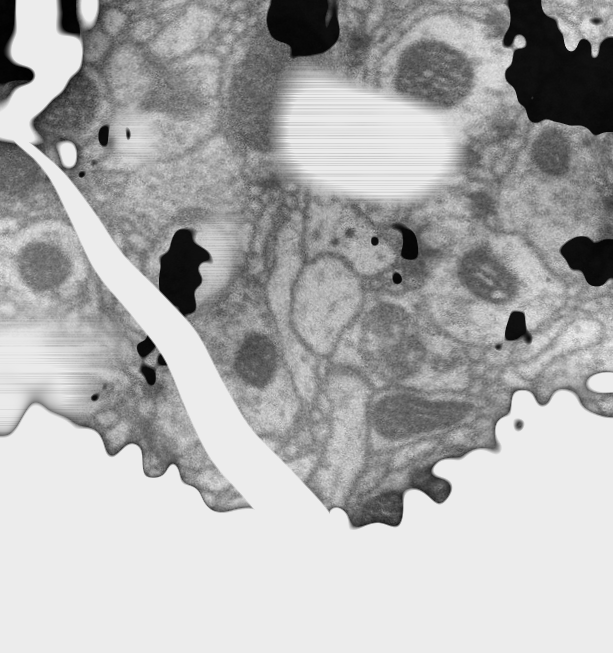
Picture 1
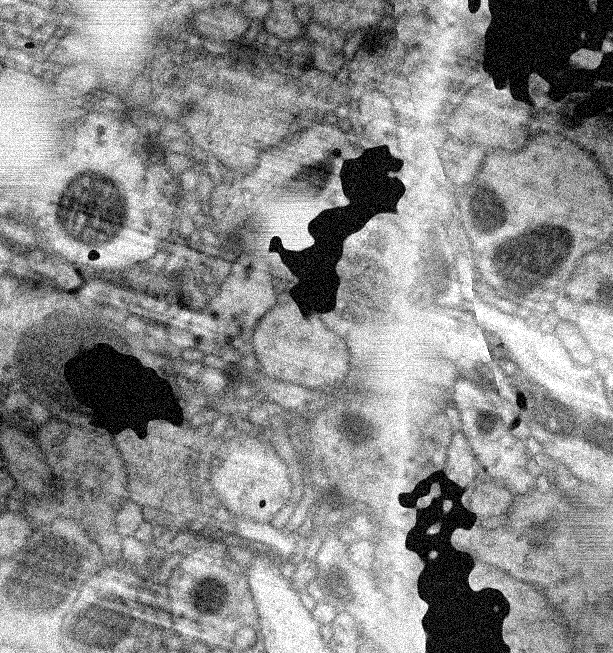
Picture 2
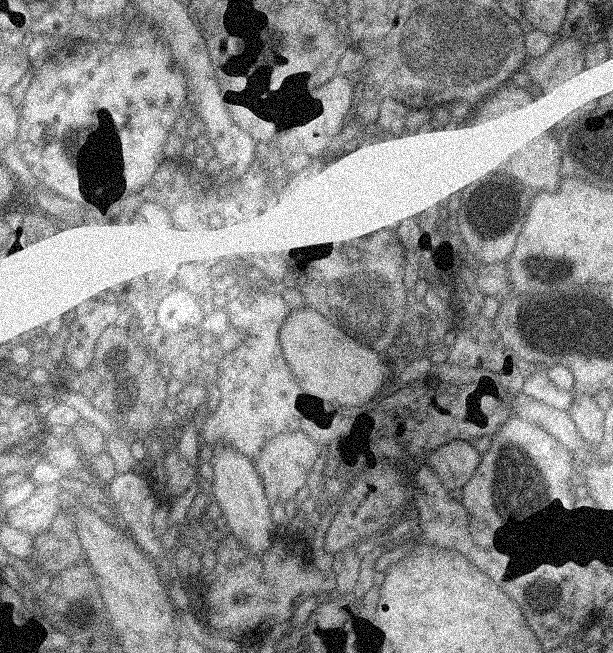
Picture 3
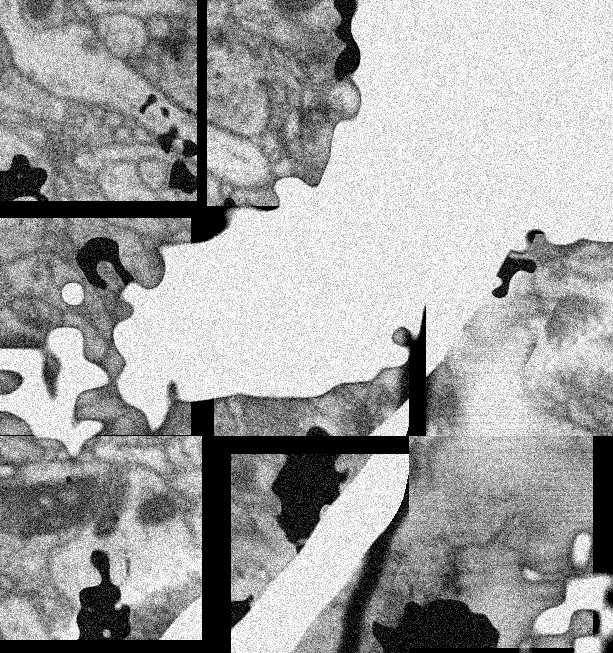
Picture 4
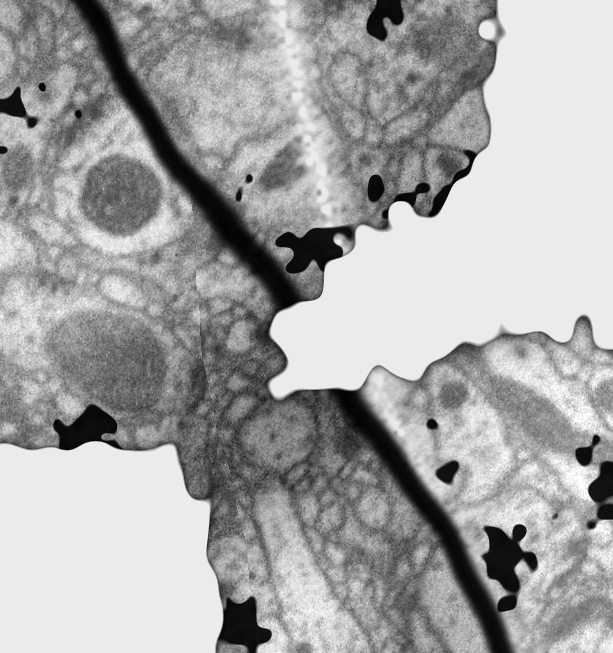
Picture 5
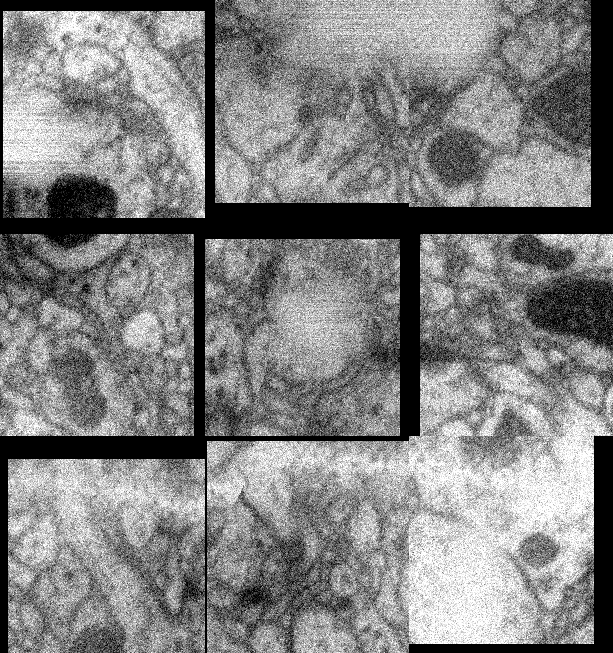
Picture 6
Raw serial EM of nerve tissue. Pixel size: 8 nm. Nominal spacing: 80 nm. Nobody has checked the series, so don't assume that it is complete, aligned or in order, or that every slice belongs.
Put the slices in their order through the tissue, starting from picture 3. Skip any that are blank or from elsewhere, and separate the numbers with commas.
3, 6, 4, 5, 2, 1

